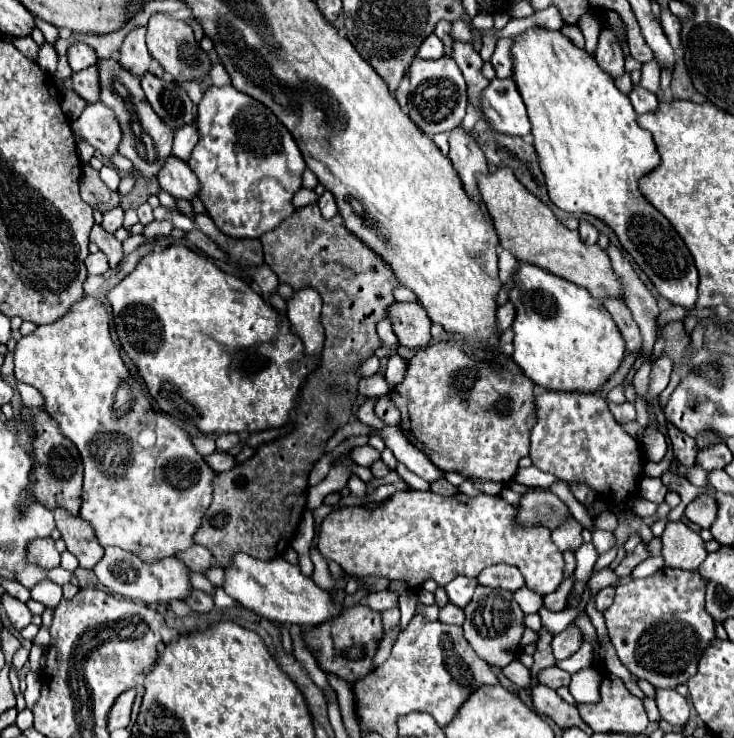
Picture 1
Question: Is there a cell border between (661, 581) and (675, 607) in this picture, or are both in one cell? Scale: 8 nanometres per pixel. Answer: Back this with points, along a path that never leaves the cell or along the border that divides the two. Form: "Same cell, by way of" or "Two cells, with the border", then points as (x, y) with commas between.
Same cell, by way of (674, 604)

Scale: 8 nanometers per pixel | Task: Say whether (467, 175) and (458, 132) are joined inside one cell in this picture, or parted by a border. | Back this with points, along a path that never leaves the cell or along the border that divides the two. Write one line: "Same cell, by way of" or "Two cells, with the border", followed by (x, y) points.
Same cell, by way of (462, 154)

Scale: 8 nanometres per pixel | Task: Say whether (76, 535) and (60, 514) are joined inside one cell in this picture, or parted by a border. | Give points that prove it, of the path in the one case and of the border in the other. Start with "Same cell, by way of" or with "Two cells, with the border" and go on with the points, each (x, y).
Same cell, by way of (70, 524)

